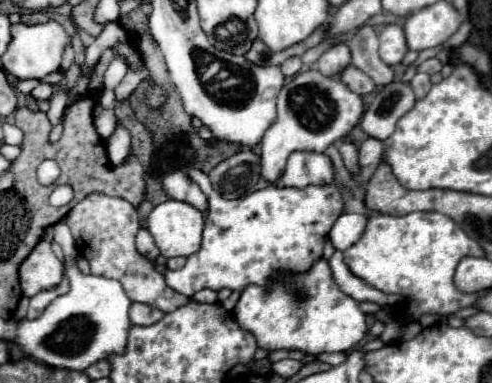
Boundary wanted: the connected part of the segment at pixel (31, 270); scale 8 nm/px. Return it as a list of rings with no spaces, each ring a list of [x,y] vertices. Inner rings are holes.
[[[41,240],[37,248],[21,262],[19,268],[19,282],[21,290],[25,296],[35,296],[41,290],[55,288],[63,280],[63,264],[61,260],[53,254],[51,244]]]

